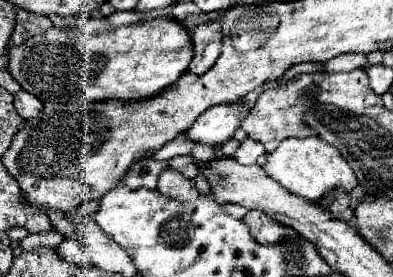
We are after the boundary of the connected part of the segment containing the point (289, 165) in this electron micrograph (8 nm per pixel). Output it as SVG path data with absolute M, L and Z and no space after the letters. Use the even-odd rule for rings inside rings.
M307 137L307 139L285 139L275 151L267 153L267 163L265 163L265 173L275 179L281 187L287 191L311 199L311 201L321 201L329 191L333 189L343 189L351 193L357 187L357 177L349 163L341 157L341 153L325 143L319 137Z

